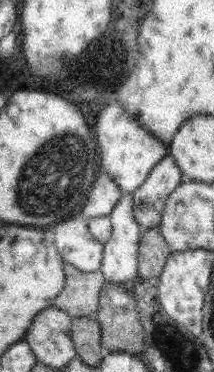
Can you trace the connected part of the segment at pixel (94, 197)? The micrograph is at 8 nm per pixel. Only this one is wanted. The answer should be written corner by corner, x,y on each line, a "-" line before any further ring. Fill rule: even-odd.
100,170
93,191
89,191
81,217
85,220
95,217
108,217
121,197
122,193
117,187
117,183
113,182
109,173

